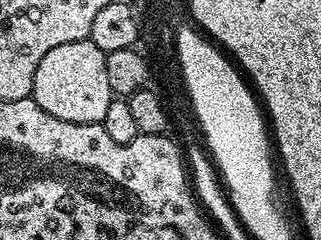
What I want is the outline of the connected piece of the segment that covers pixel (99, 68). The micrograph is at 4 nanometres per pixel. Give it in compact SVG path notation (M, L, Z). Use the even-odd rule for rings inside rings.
M88 39L51 47L51 51L39 59L39 67L35 67L31 94L33 102L43 107L47 115L55 115L55 119L88 125L100 123L103 115L107 115L107 107L115 100L111 83L107 83L105 55Z

